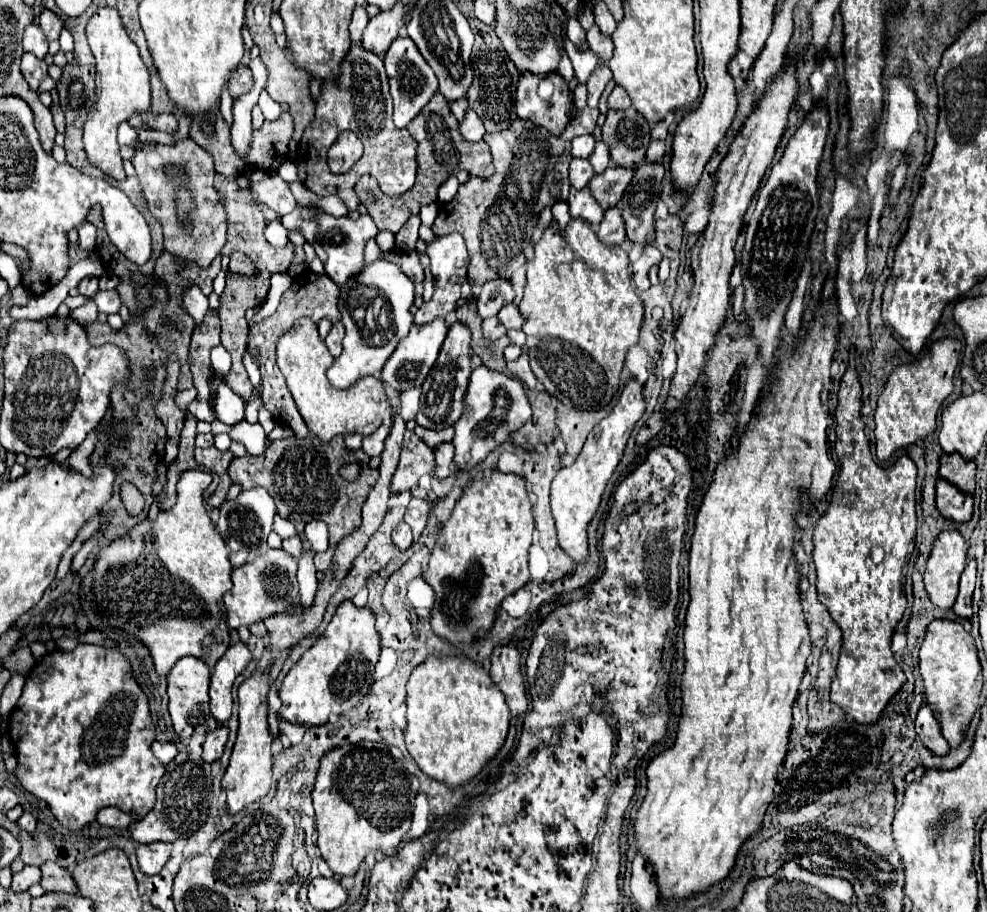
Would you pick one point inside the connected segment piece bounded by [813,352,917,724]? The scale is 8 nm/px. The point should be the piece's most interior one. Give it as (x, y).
(861, 544)

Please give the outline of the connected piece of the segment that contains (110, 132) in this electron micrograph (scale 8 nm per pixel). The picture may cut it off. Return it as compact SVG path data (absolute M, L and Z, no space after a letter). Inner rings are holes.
M99 8L87 22L87 40L96 60L95 102L85 122L83 146L91 166L99 168L103 174L123 180L123 160L119 156L117 144L117 126L127 122L137 112L149 110L151 90L149 90L149 72L139 56L137 46L127 36L121 18L115 8Z

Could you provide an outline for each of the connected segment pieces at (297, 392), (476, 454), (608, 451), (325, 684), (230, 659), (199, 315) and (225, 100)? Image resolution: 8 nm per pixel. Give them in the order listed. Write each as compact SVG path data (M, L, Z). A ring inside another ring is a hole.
M301 318L289 332L285 332L277 344L277 364L287 380L287 386L293 394L293 400L307 424L307 428L319 436L321 440L329 442L337 434L373 434L387 410L387 396L385 388L377 378L361 378L347 390L335 390L325 372L333 364L333 356L329 354L327 346L319 338L317 324L309 318Z
M485 366L473 370L465 404L467 410L455 424L455 438L453 438L453 446L455 446L453 462L457 470L471 470L473 466L477 466L481 460L485 460L485 456L493 448L507 442L511 434L519 430L531 416L531 406L525 396L523 384L515 378L493 372Z
M631 378L625 384L625 390L621 392L613 412L607 418L603 418L599 422L599 426L595 426L595 430L591 430L591 434L587 436L587 442L585 442L583 450L579 452L579 456L575 458L575 462L569 468L559 470L553 484L551 484L551 512L553 512L553 518L555 518L555 526L557 526L557 540L559 540L561 550L575 564L587 562L587 556L589 556L589 544L587 544L589 522L593 520L593 516L595 516L595 512L601 504L603 490L605 490L611 474L615 472L617 464L621 462L625 444L627 444L635 424L643 416L643 412L645 412L643 388Z
M343 602L333 620L329 622L329 626L325 628L323 636L319 636L319 640L315 642L313 648L309 648L301 660L289 670L289 674L285 676L281 690L279 690L279 698L281 698L281 708L279 708L279 716L291 724L321 724L327 722L327 718L331 714L341 714L341 710L347 710L347 700L351 694L367 694L369 686L371 686L371 676L373 676L373 668L379 660L379 634L375 630L375 616L369 608L357 608L351 602Z
M237 642L229 646L227 654L215 664L213 674L211 674L211 714L213 718L223 724L231 716L233 708L233 698L231 698L231 688L235 678L245 670L245 666L251 662L251 652L243 642Z
M191 286L189 290L185 290L183 308L195 318L197 324L203 322L203 318L205 318L209 308L207 308L207 296L199 290L199 286Z
M225 86L221 93L220 112L225 121L229 124L229 126L232 126L233 123L232 105L233 105L233 99L230 96L228 87Z

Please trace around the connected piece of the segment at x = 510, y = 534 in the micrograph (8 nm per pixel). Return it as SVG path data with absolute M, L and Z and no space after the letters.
M493 470L489 482L471 482L463 496L457 500L451 518L445 524L437 538L437 544L429 556L427 570L423 578L435 590L435 604L431 608L431 630L445 638L453 646L473 644L477 640L479 630L489 630L495 622L497 608L501 606L503 598L517 592L529 582L529 568L527 568L527 550L531 546L535 524L531 514L531 502L525 488L525 478L515 474L503 474Z

